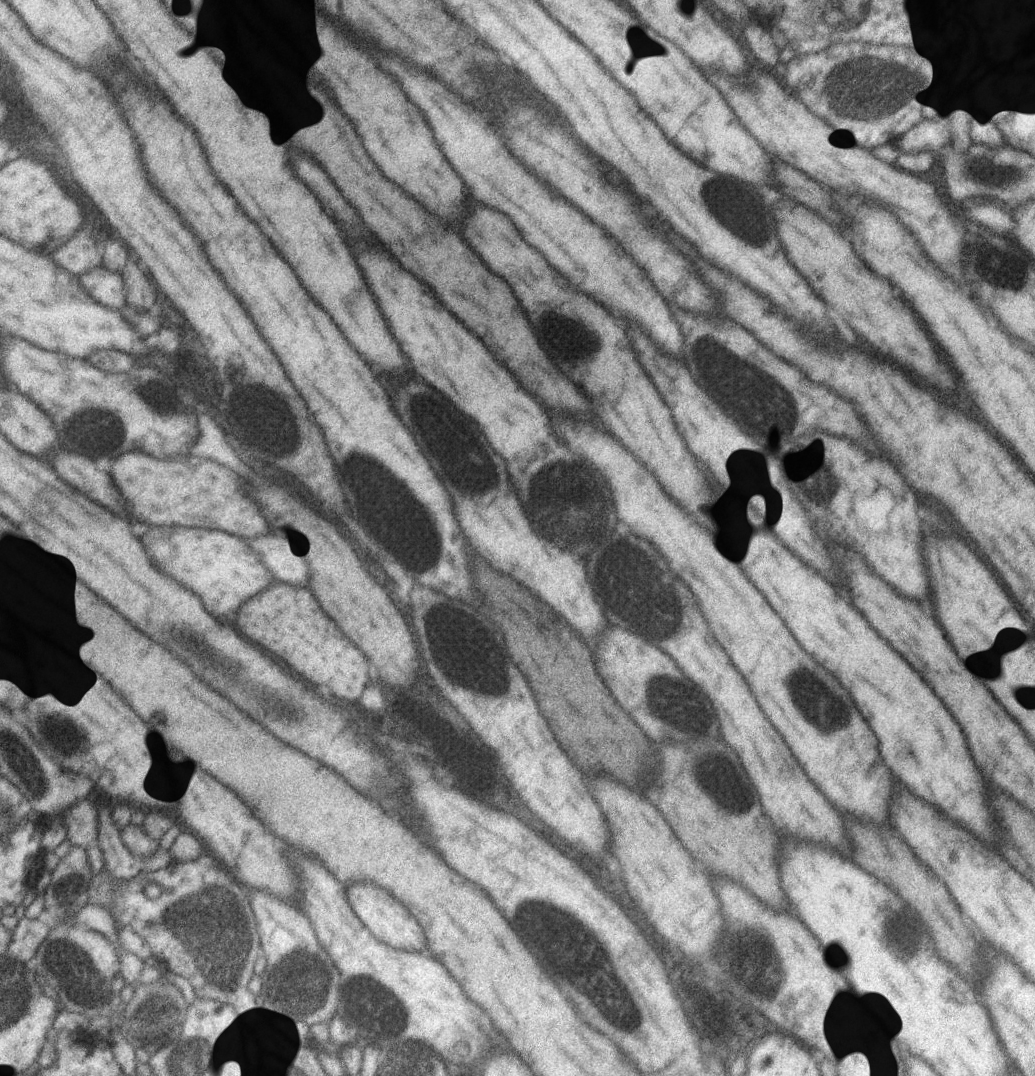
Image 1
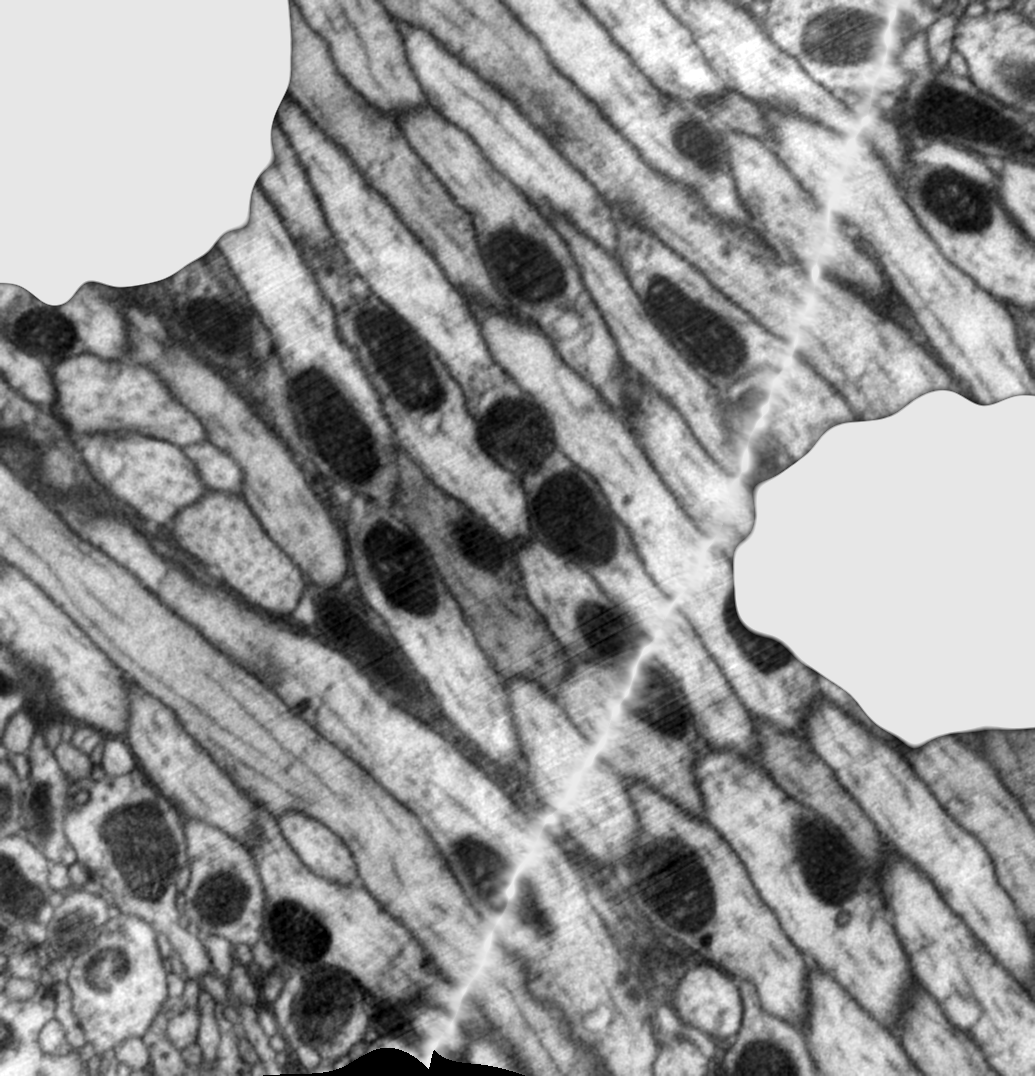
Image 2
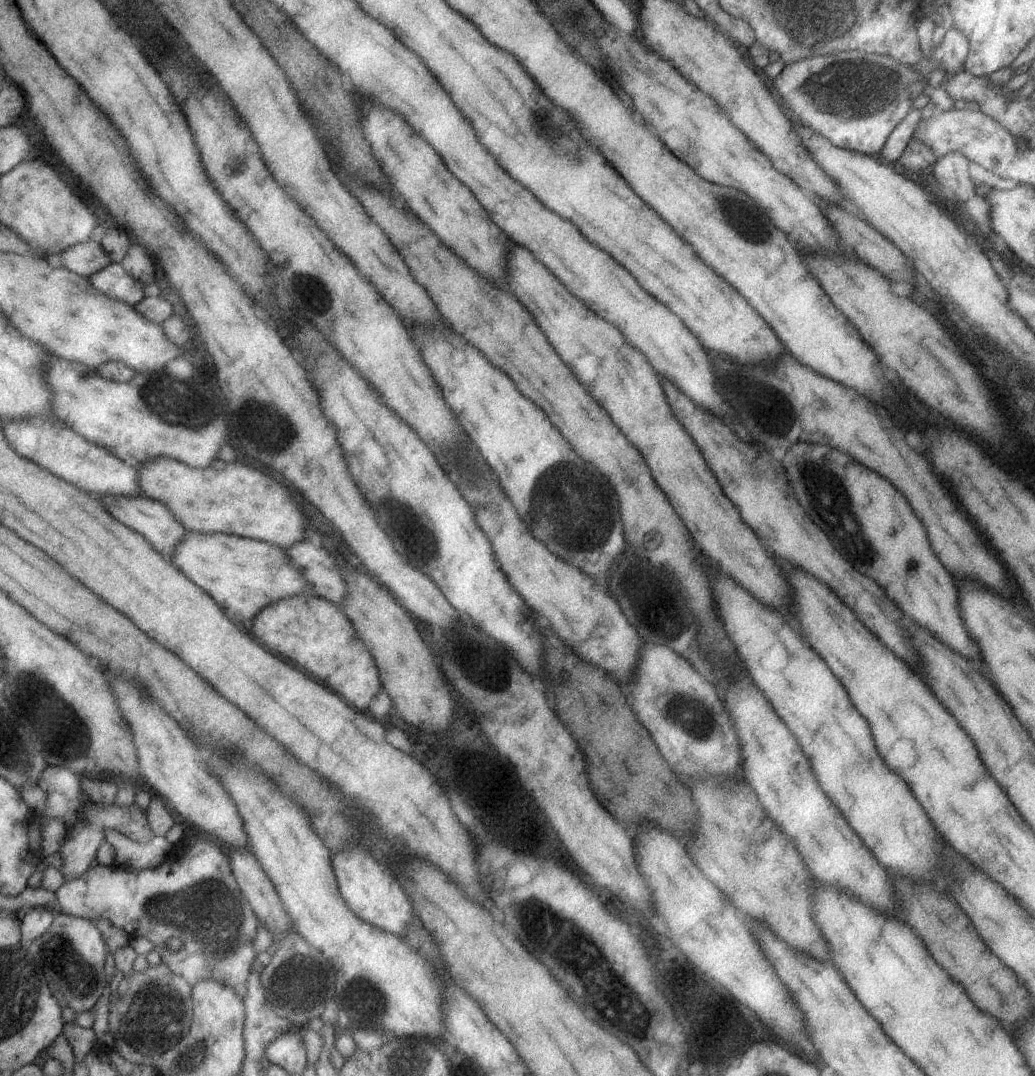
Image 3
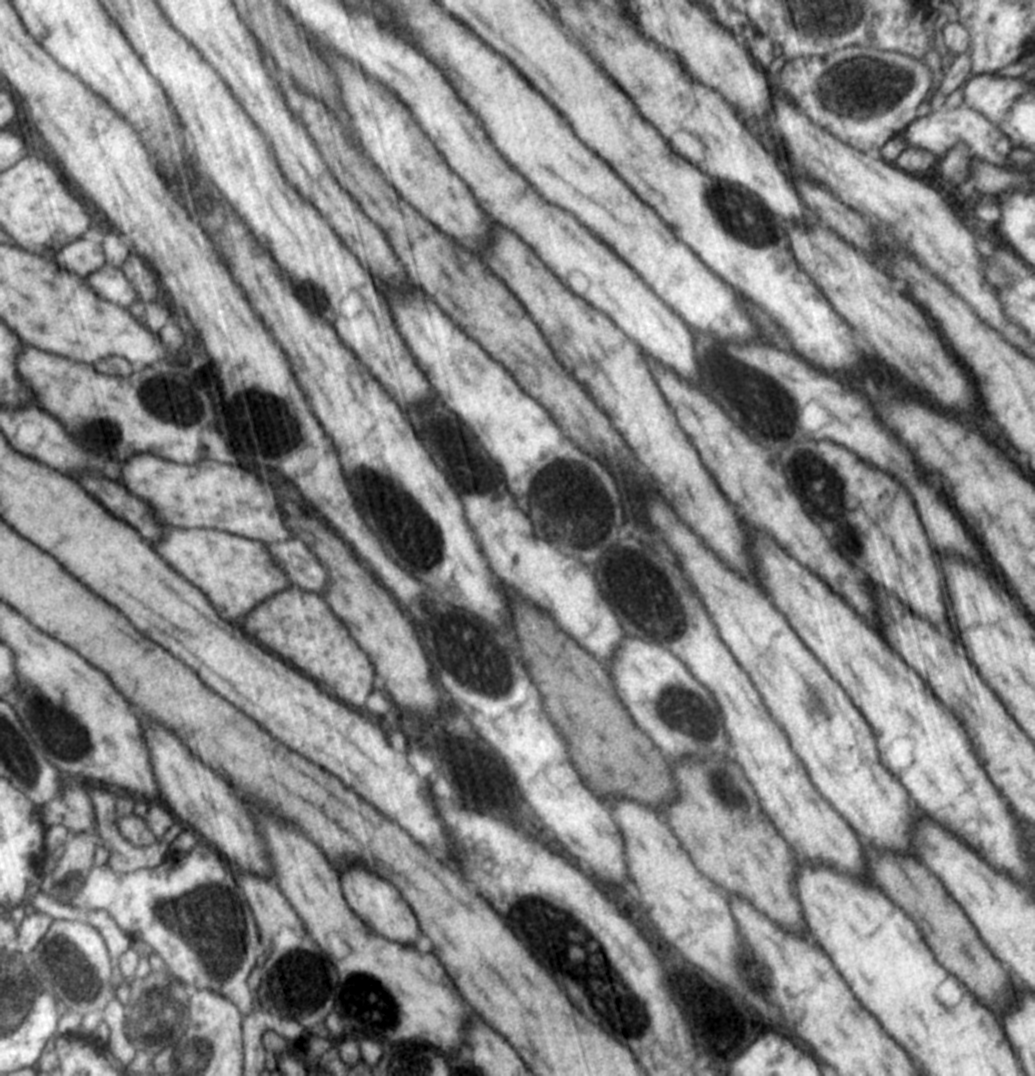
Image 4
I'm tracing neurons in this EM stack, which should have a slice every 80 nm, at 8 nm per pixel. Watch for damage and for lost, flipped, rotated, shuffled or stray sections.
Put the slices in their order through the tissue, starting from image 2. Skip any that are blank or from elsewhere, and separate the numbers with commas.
2, 1, 4, 3

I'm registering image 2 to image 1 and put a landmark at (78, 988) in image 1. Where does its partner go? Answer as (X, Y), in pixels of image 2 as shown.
(1, 890)

